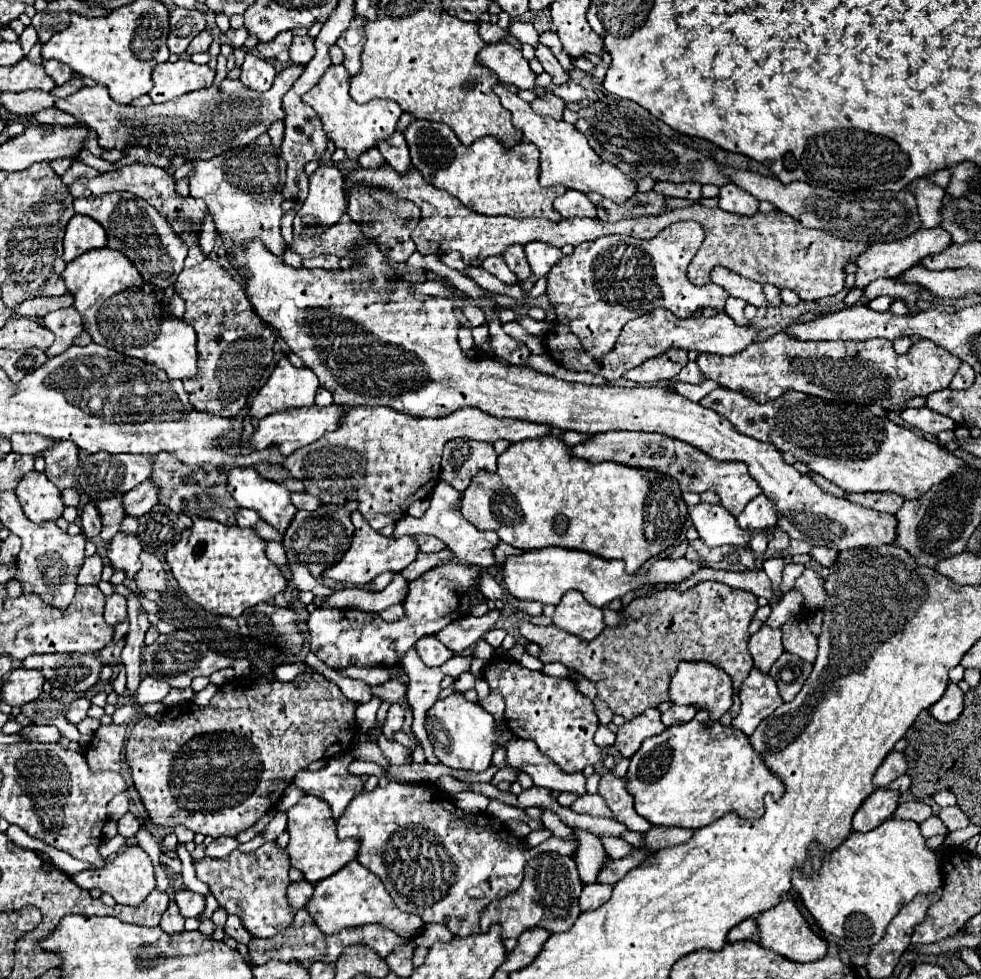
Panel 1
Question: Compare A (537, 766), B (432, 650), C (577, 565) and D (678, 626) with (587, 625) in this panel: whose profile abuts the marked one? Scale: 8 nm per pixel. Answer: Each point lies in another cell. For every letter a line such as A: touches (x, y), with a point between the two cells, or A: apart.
A: apart
B: apart
C: touches (582, 595)
D: touches (577, 635)

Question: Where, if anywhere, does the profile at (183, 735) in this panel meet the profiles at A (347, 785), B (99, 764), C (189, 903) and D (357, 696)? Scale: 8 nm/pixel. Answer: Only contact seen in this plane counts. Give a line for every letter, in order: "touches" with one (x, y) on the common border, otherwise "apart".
A: touches (296, 773)
B: touches (125, 741)
C: apart
D: touches (338, 687)

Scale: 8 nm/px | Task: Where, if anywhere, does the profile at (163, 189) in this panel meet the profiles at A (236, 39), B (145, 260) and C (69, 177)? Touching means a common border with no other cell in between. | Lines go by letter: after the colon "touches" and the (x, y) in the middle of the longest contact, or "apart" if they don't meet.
A: apart
B: touches (134, 195)
C: touches (84, 178)

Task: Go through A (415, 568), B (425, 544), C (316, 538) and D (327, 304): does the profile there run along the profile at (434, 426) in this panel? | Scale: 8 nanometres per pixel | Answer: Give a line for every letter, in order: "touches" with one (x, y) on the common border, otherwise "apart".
A: apart
B: apart
C: touches (342, 505)
D: touches (452, 413)

